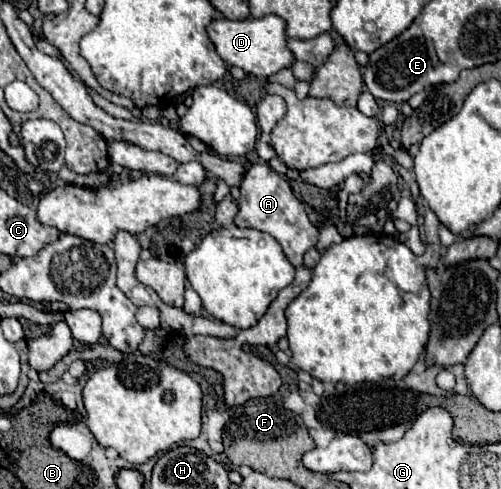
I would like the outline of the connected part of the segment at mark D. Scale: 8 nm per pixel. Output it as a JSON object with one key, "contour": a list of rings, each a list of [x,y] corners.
{"contour":[[[264,16],[264,18],[246,18],[246,20],[226,20],[216,18],[208,28],[208,36],[216,46],[216,52],[224,58],[228,66],[238,66],[246,74],[268,78],[284,68],[292,68],[294,54],[288,48],[286,22],[280,16]]]}

